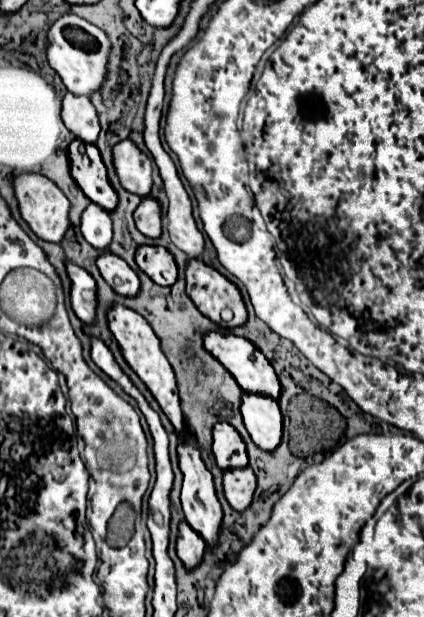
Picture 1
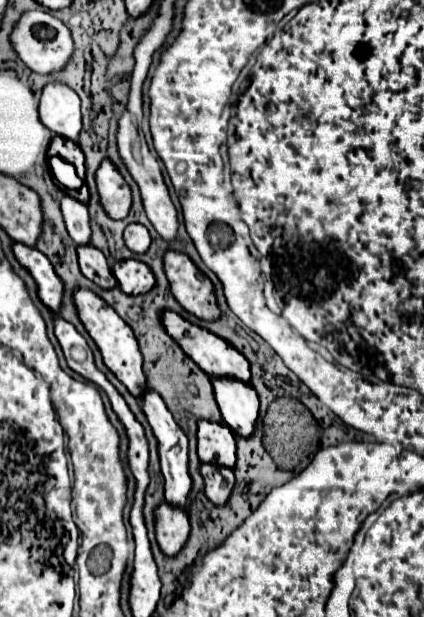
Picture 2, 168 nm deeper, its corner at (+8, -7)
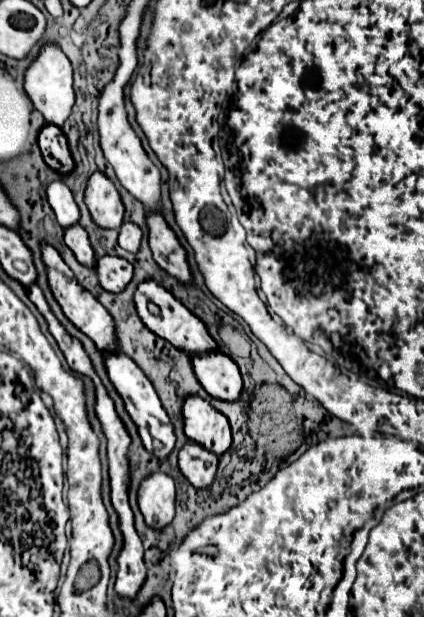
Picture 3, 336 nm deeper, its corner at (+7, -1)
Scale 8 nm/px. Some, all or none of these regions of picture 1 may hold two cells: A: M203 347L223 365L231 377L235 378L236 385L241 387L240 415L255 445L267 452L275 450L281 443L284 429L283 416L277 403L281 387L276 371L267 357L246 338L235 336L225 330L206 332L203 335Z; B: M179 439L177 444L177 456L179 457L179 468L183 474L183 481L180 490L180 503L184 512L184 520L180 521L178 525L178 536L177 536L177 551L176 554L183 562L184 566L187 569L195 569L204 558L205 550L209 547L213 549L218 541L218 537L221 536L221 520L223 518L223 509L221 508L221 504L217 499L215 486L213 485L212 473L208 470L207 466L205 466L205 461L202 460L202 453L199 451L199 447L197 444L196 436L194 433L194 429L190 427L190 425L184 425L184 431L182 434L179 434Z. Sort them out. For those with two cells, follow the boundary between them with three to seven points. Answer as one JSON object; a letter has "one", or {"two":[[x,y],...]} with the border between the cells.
{"A":{"two":[[242,391],[261,392],[276,400]]},"B":{"two":[[184,518],[196,532],[208,546]]}}

